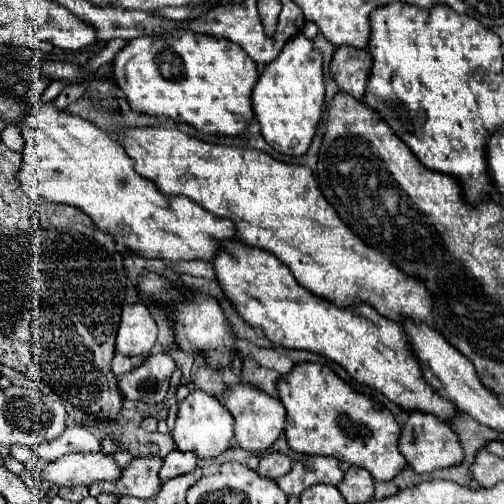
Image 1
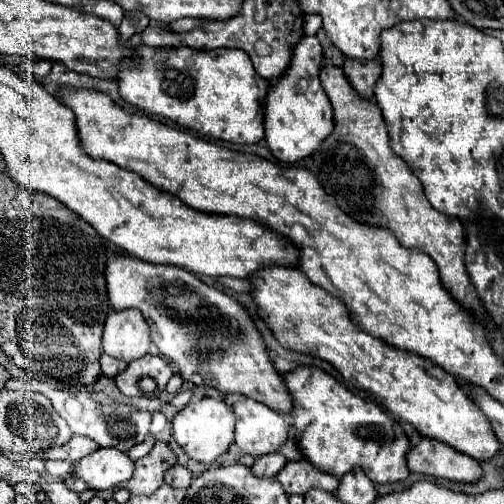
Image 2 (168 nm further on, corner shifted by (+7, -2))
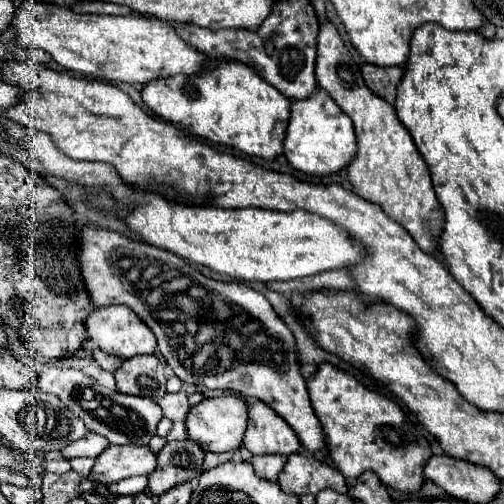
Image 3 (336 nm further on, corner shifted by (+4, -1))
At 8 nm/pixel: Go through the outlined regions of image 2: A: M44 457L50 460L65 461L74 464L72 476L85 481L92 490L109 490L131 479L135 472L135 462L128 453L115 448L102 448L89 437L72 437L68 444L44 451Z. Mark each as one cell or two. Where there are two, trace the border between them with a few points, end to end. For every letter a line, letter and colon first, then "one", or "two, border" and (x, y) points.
A: two, border (99, 445), (93, 452), (83, 456), (74, 464)

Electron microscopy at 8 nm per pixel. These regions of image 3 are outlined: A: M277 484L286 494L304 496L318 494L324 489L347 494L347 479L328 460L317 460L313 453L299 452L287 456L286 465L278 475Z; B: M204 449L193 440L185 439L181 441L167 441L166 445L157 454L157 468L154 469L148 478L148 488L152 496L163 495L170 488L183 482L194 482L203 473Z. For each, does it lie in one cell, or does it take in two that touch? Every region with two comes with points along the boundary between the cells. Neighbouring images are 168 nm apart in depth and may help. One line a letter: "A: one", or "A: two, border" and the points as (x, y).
A: one
B: one

